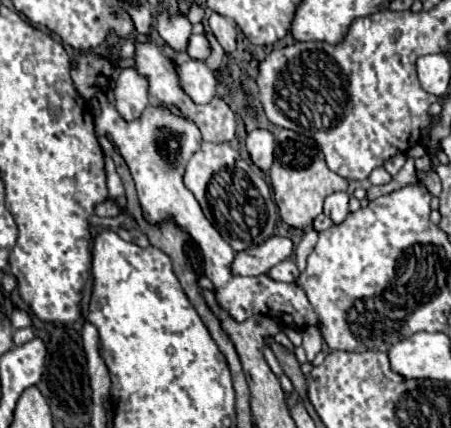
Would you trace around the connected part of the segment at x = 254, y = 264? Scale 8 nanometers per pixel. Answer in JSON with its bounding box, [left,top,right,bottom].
[233,237,293,275]

